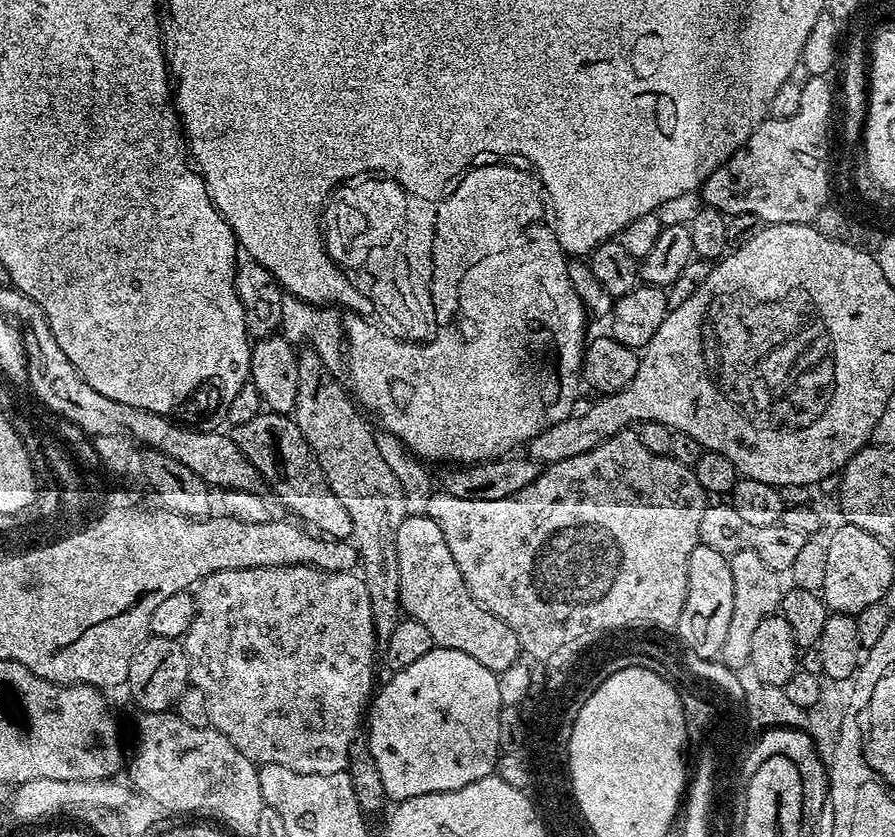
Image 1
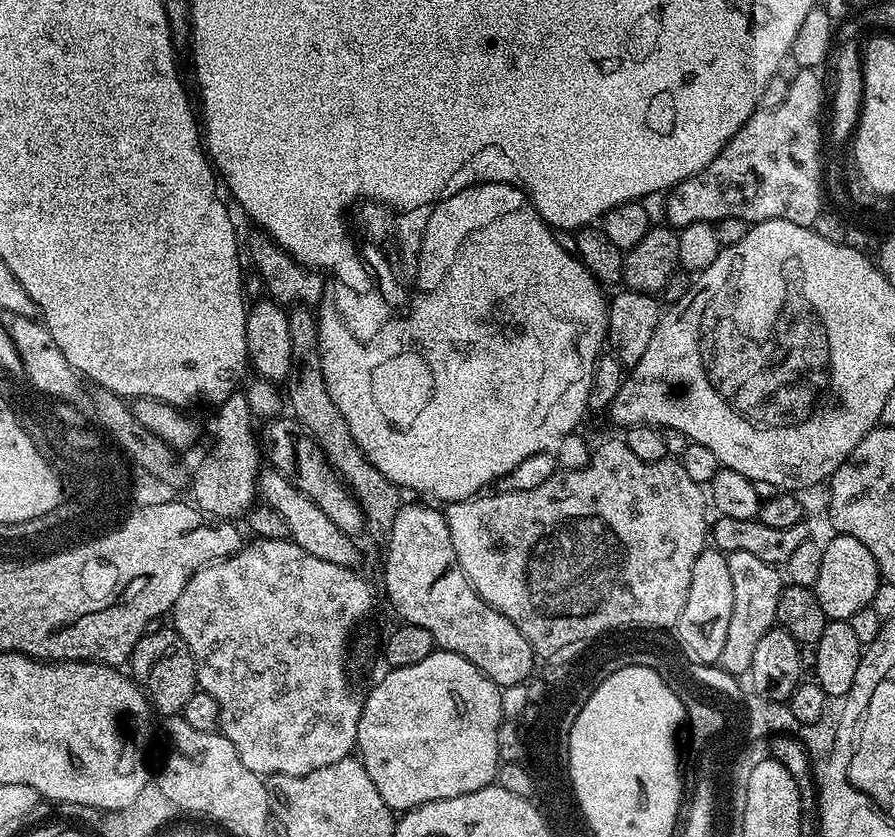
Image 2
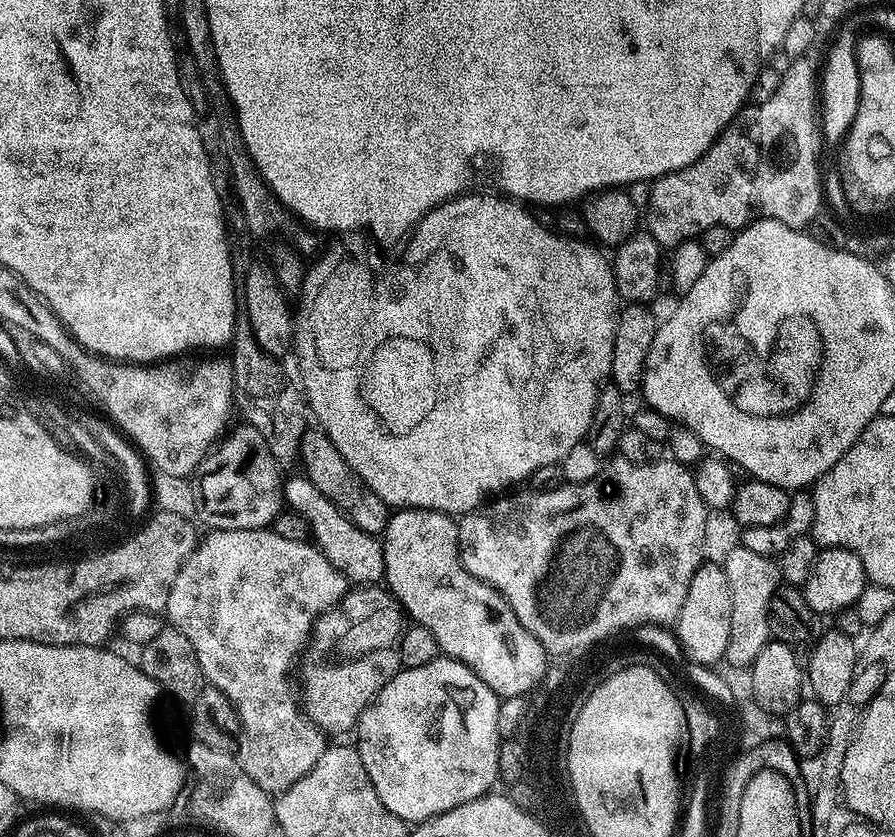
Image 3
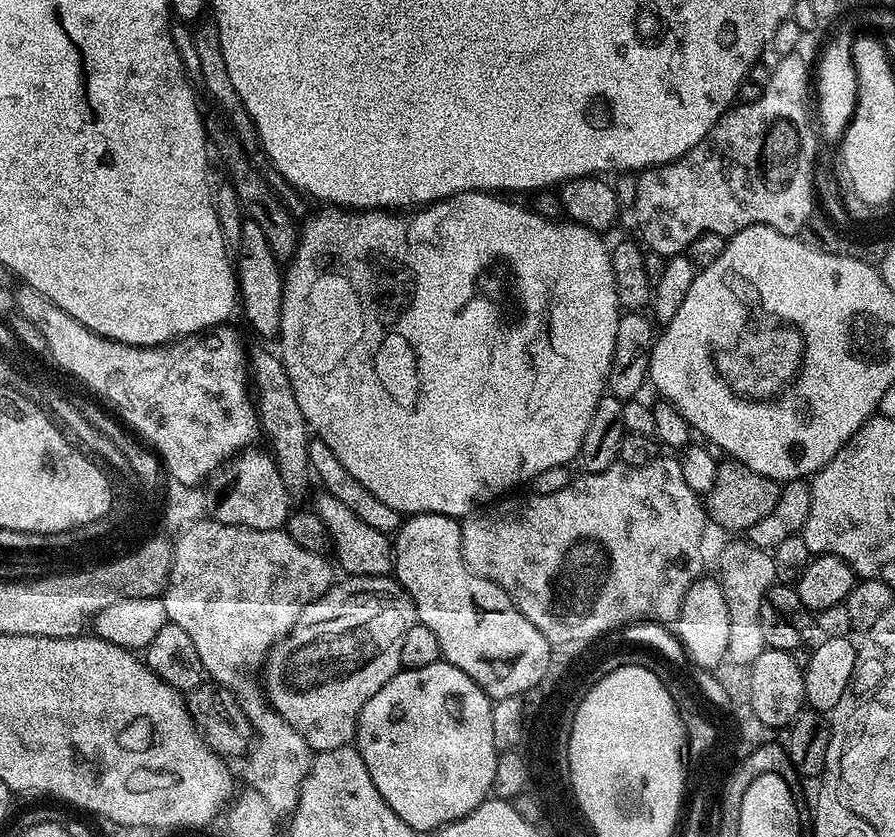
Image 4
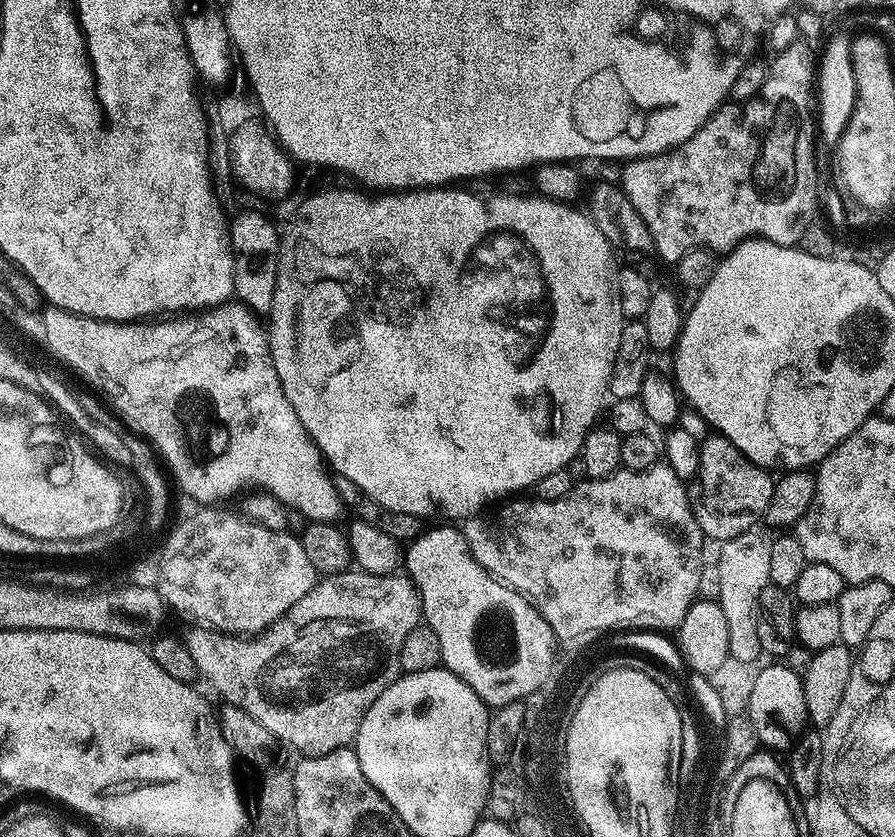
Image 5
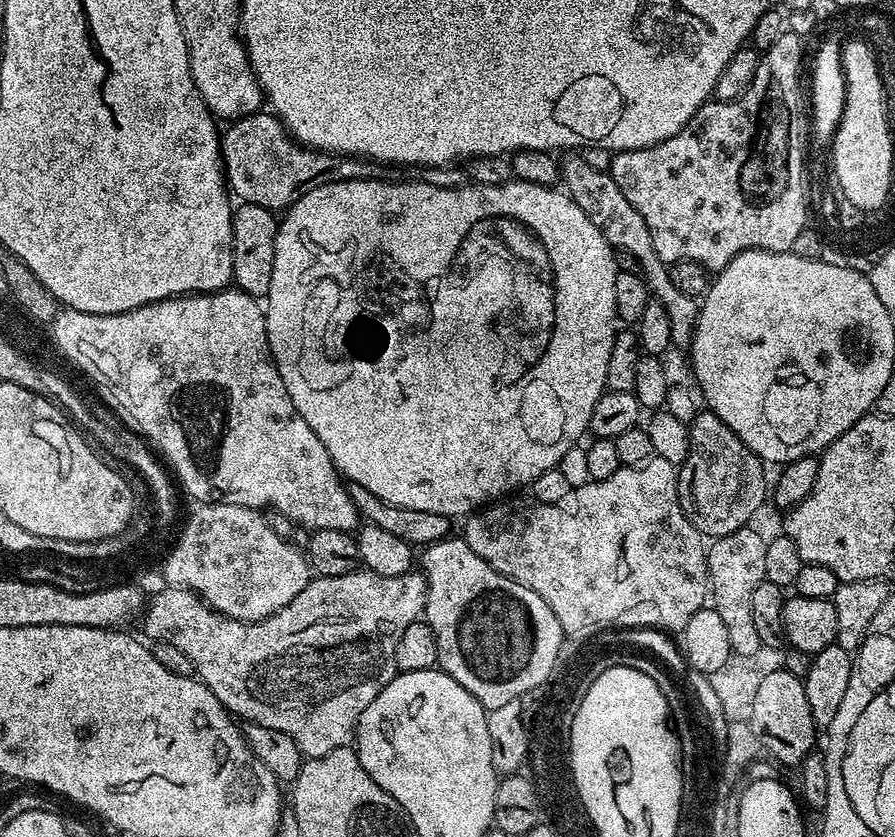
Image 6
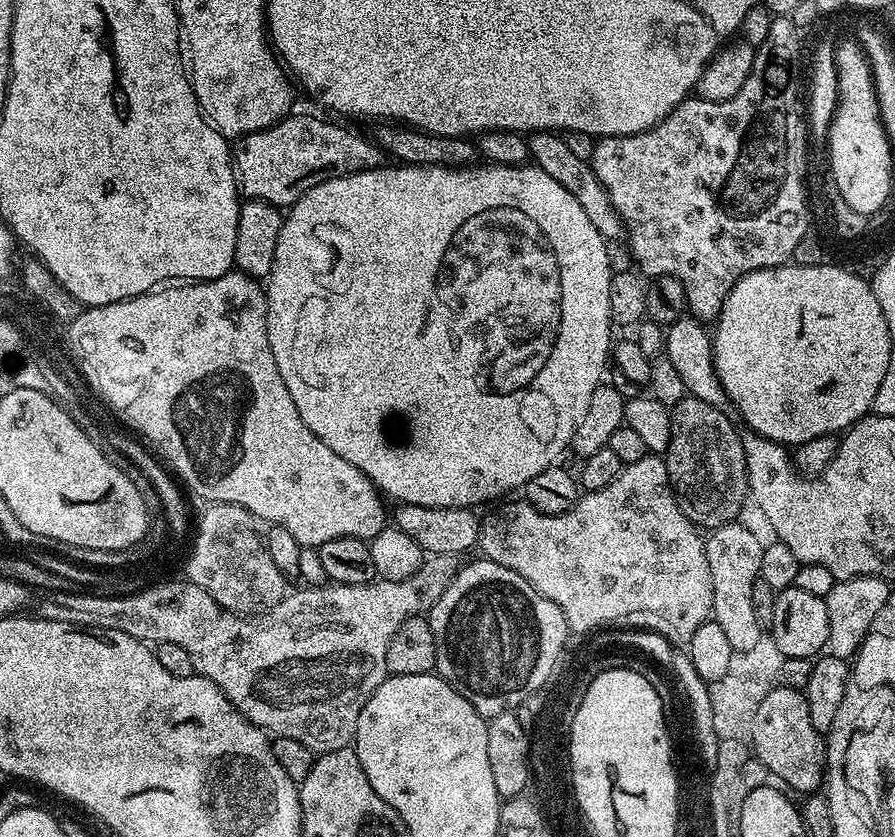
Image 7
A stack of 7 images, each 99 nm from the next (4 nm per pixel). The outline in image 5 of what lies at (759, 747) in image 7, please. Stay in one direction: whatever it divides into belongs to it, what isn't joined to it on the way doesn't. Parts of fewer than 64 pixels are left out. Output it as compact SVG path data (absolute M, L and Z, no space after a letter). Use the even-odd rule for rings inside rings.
M782 662L768 663L772 664L766 665L764 669L761 667L754 678L754 690L750 690L746 719L759 736L761 745L772 750L787 749L809 723L804 681Z

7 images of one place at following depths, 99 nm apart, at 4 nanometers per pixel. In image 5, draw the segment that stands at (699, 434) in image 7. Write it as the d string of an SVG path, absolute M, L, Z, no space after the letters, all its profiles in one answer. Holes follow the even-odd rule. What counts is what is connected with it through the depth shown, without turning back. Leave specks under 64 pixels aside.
M709 434L704 440L700 441L700 475L698 485L700 484L700 496L691 497L694 518L698 526L703 530L705 537L709 541L723 542L734 538L743 532L751 532L761 523L766 506L770 506L772 497L772 485L774 483L769 469L760 468L734 442L727 440L725 436L719 434Z

